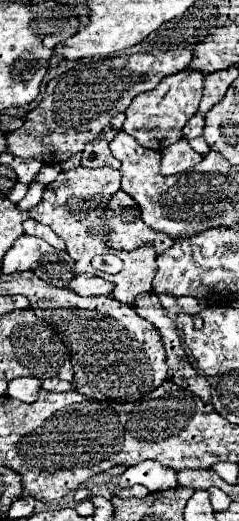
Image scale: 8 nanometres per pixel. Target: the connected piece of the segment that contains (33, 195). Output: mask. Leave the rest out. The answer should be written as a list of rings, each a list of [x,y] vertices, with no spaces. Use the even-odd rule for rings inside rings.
[[[32,183],[30,189],[28,189],[28,193],[26,193],[26,197],[24,197],[22,201],[18,201],[16,207],[18,207],[18,209],[24,209],[24,211],[36,207],[36,205],[42,201],[42,193],[44,193],[44,187],[38,185],[38,183]]]

